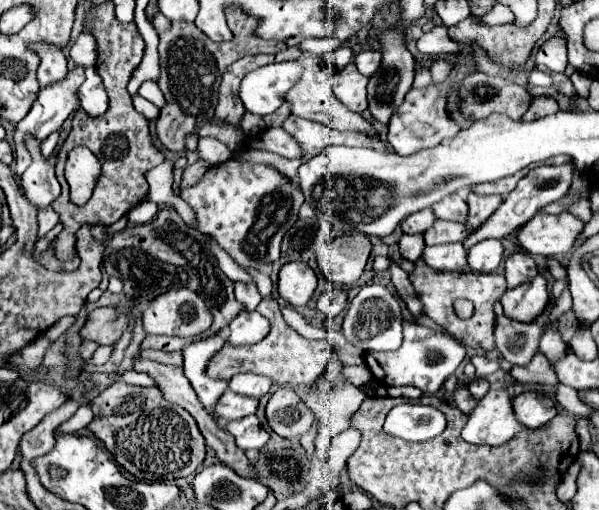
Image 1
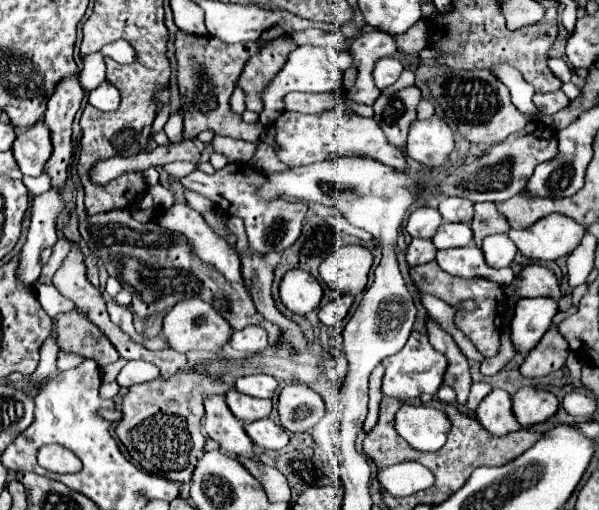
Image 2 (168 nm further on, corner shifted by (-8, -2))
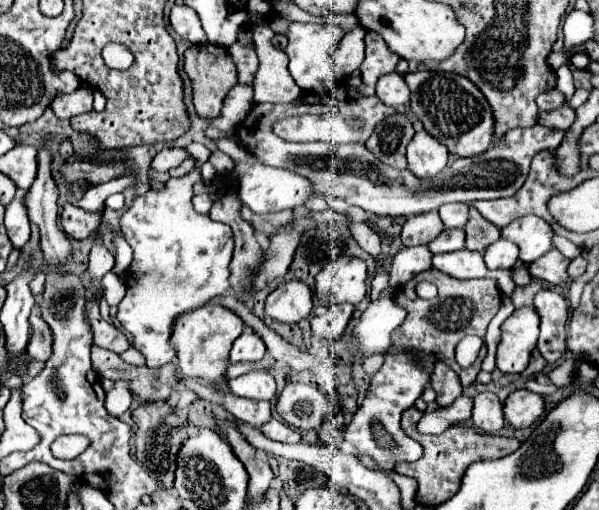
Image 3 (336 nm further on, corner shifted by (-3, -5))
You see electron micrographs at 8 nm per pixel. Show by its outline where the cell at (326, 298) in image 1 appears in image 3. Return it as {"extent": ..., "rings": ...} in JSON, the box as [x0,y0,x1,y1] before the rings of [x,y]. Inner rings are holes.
{"extent":[311,304,353,340],"rings":[[[333,304],[327,306],[323,316],[313,316],[311,320],[311,330],[317,338],[325,338],[325,340],[339,340],[349,318],[353,314],[353,304]]]}

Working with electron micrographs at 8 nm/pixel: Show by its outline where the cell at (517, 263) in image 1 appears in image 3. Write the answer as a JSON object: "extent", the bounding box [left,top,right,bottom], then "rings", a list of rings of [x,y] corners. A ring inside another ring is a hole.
{"extent":[533,288,569,364],"rings":[[[551,288],[539,290],[539,294],[535,294],[533,304],[541,318],[541,326],[539,326],[541,334],[539,334],[537,348],[543,354],[543,358],[549,364],[553,364],[553,362],[561,360],[567,352],[565,338],[567,338],[569,304],[559,292],[555,292]]]}

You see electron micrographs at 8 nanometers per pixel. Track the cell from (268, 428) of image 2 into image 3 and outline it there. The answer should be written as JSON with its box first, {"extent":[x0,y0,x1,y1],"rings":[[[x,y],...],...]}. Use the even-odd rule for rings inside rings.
{"extent":[259,420,301,444],"rings":[[[269,420],[267,424],[263,424],[259,428],[261,434],[265,434],[269,440],[275,440],[275,442],[285,442],[285,444],[295,444],[295,442],[301,442],[301,436],[297,430],[293,430],[291,426],[279,422],[279,420]]]}

